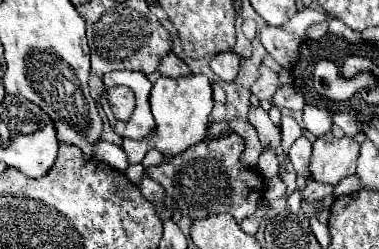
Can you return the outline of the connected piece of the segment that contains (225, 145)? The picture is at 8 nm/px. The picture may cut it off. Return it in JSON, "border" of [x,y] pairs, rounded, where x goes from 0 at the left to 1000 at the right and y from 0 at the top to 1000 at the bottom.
{"border":[[[612,534],[559,566],[528,566],[485,614],[438,639],[422,671],[396,671],[391,695],[438,759],[438,783],[464,799],[480,863],[528,880],[554,855],[607,855],[623,888],[639,888],[644,871],[670,863],[675,807],[691,799],[697,775],[691,703],[633,655],[639,606],[644,558]]]}

